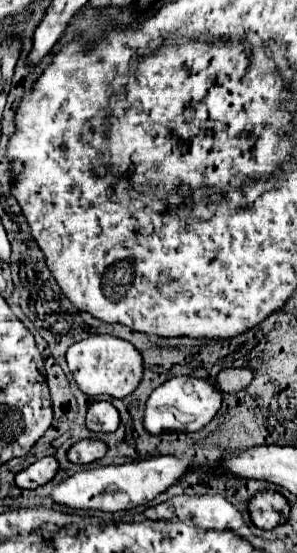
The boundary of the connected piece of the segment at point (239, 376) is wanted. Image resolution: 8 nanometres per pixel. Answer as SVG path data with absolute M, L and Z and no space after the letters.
M223 369L217 375L217 383L223 393L243 391L251 383L251 379L253 379L253 371L249 369Z

